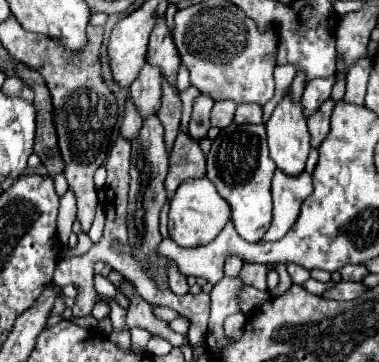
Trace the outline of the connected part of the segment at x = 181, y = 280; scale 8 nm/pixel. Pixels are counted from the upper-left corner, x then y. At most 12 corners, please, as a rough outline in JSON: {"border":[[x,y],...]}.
{"border":[[172,259],[168,265],[168,283],[178,296],[189,293],[187,277]]}

